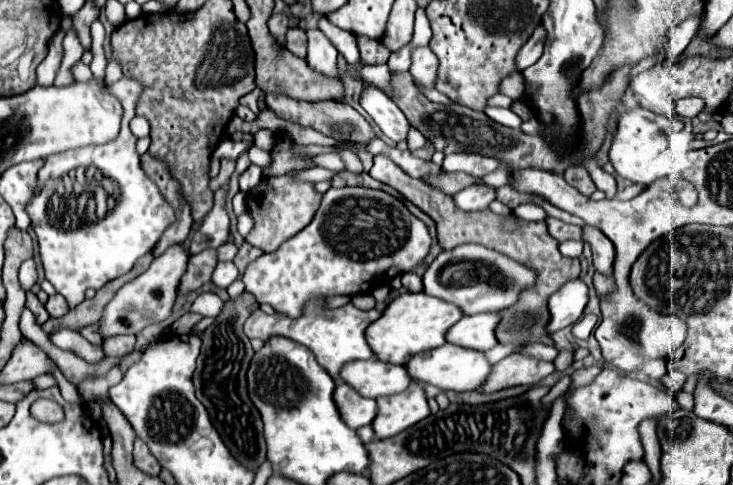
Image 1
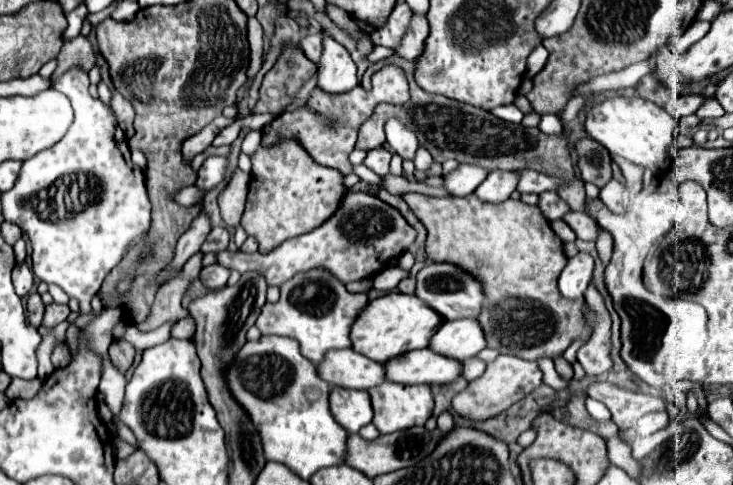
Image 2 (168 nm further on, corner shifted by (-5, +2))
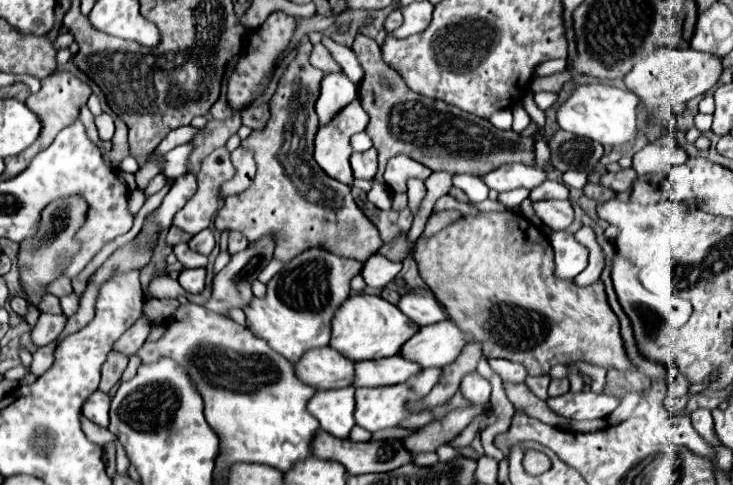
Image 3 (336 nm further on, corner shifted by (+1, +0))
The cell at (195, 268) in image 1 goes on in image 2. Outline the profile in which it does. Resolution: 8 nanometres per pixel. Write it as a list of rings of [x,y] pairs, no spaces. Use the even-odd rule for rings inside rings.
[[[196,253],[194,257],[190,257],[190,261],[182,267],[182,271],[174,279],[166,281],[166,285],[162,285],[158,289],[150,317],[148,317],[146,323],[138,325],[138,329],[150,331],[150,329],[160,327],[166,321],[182,319],[182,317],[188,315],[188,311],[182,307],[182,299],[184,299],[186,291],[190,289],[192,281],[200,277],[202,257],[204,257],[202,253]]]

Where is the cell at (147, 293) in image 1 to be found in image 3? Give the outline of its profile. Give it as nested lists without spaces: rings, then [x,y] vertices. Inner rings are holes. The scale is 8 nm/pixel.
[[[226,147],[214,149],[202,161],[200,173],[196,175],[196,179],[198,179],[196,193],[174,215],[172,223],[192,235],[206,229],[210,225],[210,221],[214,219],[214,213],[220,209],[222,183],[232,179],[234,173],[236,173],[236,169],[230,161],[230,151]]]

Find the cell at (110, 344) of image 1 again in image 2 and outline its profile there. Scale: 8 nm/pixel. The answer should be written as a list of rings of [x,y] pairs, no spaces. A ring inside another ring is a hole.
[[[114,341],[114,345],[110,345],[110,359],[122,371],[128,371],[130,369],[130,365],[134,361],[134,353],[136,353],[136,349],[128,341]]]

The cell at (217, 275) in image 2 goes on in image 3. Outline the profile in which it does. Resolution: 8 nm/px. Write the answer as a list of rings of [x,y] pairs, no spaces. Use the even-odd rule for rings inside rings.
[[[184,269],[178,281],[186,293],[200,293],[206,285],[206,269]]]

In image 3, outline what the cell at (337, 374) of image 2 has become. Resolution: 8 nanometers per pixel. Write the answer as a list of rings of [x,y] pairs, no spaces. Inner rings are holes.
[[[320,347],[320,349],[310,349],[306,351],[298,363],[294,363],[294,371],[296,377],[314,387],[314,389],[340,389],[340,387],[348,387],[352,385],[352,375],[354,375],[354,361],[346,359],[344,355],[340,355],[338,351],[334,351],[332,347]]]

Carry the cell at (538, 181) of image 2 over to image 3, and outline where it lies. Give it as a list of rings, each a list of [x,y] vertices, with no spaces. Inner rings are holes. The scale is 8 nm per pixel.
[[[546,179],[544,185],[532,189],[532,201],[542,201],[542,199],[568,199],[568,187]]]

